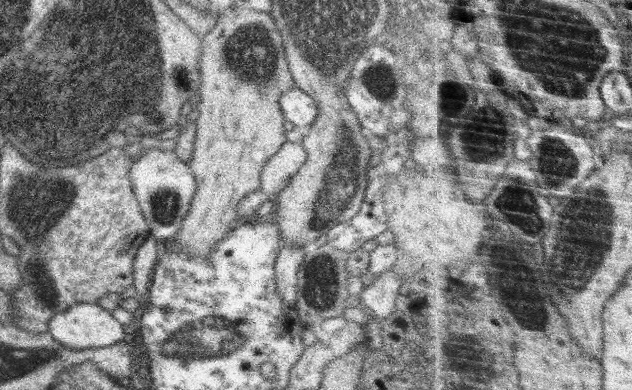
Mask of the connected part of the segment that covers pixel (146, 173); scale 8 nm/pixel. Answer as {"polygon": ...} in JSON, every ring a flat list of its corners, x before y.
{"polygon":[[151,142,146,152,136,157,131,164,129,179,148,225,149,234,156,240,172,240,190,211,190,202,197,189,197,182,189,164,181,161,174,151,164,152,155,142]]}

